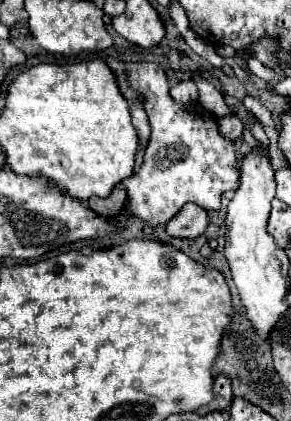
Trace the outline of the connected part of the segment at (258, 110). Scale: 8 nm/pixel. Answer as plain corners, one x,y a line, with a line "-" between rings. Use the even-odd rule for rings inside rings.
247,95
242,101
245,108
251,112
262,124
263,126
275,126
272,120
271,113
255,98

